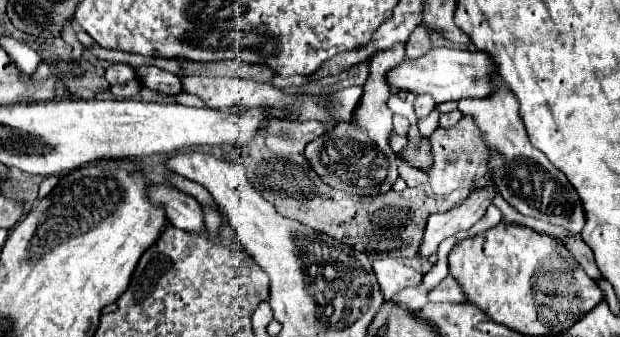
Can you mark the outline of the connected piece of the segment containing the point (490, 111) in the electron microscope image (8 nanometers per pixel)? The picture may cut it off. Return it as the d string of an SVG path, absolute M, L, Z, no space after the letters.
M499 85L499 89L491 97L459 101L459 111L463 115L473 115L479 129L483 129L491 147L491 179L495 185L499 185L499 195L509 205L513 205L523 215L561 225L575 235L583 231L585 209L579 195L575 193L567 177L555 165L551 165L551 161L539 149L529 143L523 119L519 117L519 101L511 93L511 89L507 89L507 85Z

